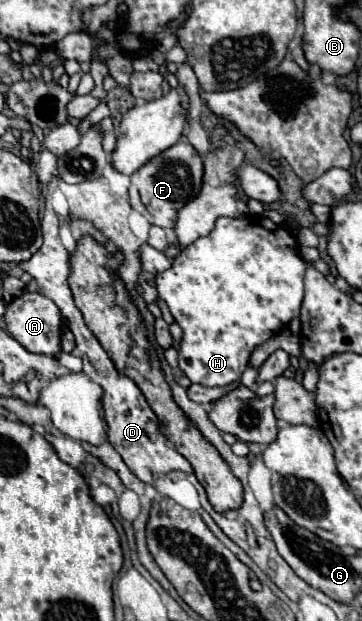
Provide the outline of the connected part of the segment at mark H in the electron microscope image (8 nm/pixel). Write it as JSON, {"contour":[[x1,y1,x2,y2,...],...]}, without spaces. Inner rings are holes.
{"contour":[[246,216,246,218,220,218,216,222,216,228,208,234,208,236,202,236,198,238,196,242,192,242,188,248,184,248,180,252,180,256,174,260,174,266,172,270,166,270,164,274,158,274,156,276,156,288,158,288,158,294,160,298,168,304,174,320,182,326,184,330,184,338,180,342,180,356,178,356,178,364,180,364,180,370,184,376,188,376,194,384,202,384,202,386,226,386,226,384,232,384,232,382,240,382,240,376,244,372,244,368,248,366,248,360,250,360,250,354,262,344,266,342,268,338,276,336,278,332,282,332,292,318,300,316,300,304,302,304,302,298,304,298,304,284,302,284,302,278,304,278,304,272,308,268,308,264,298,256,298,242,294,238,294,234,290,232,290,228,286,224,274,224,272,220,268,220,266,216]]}

